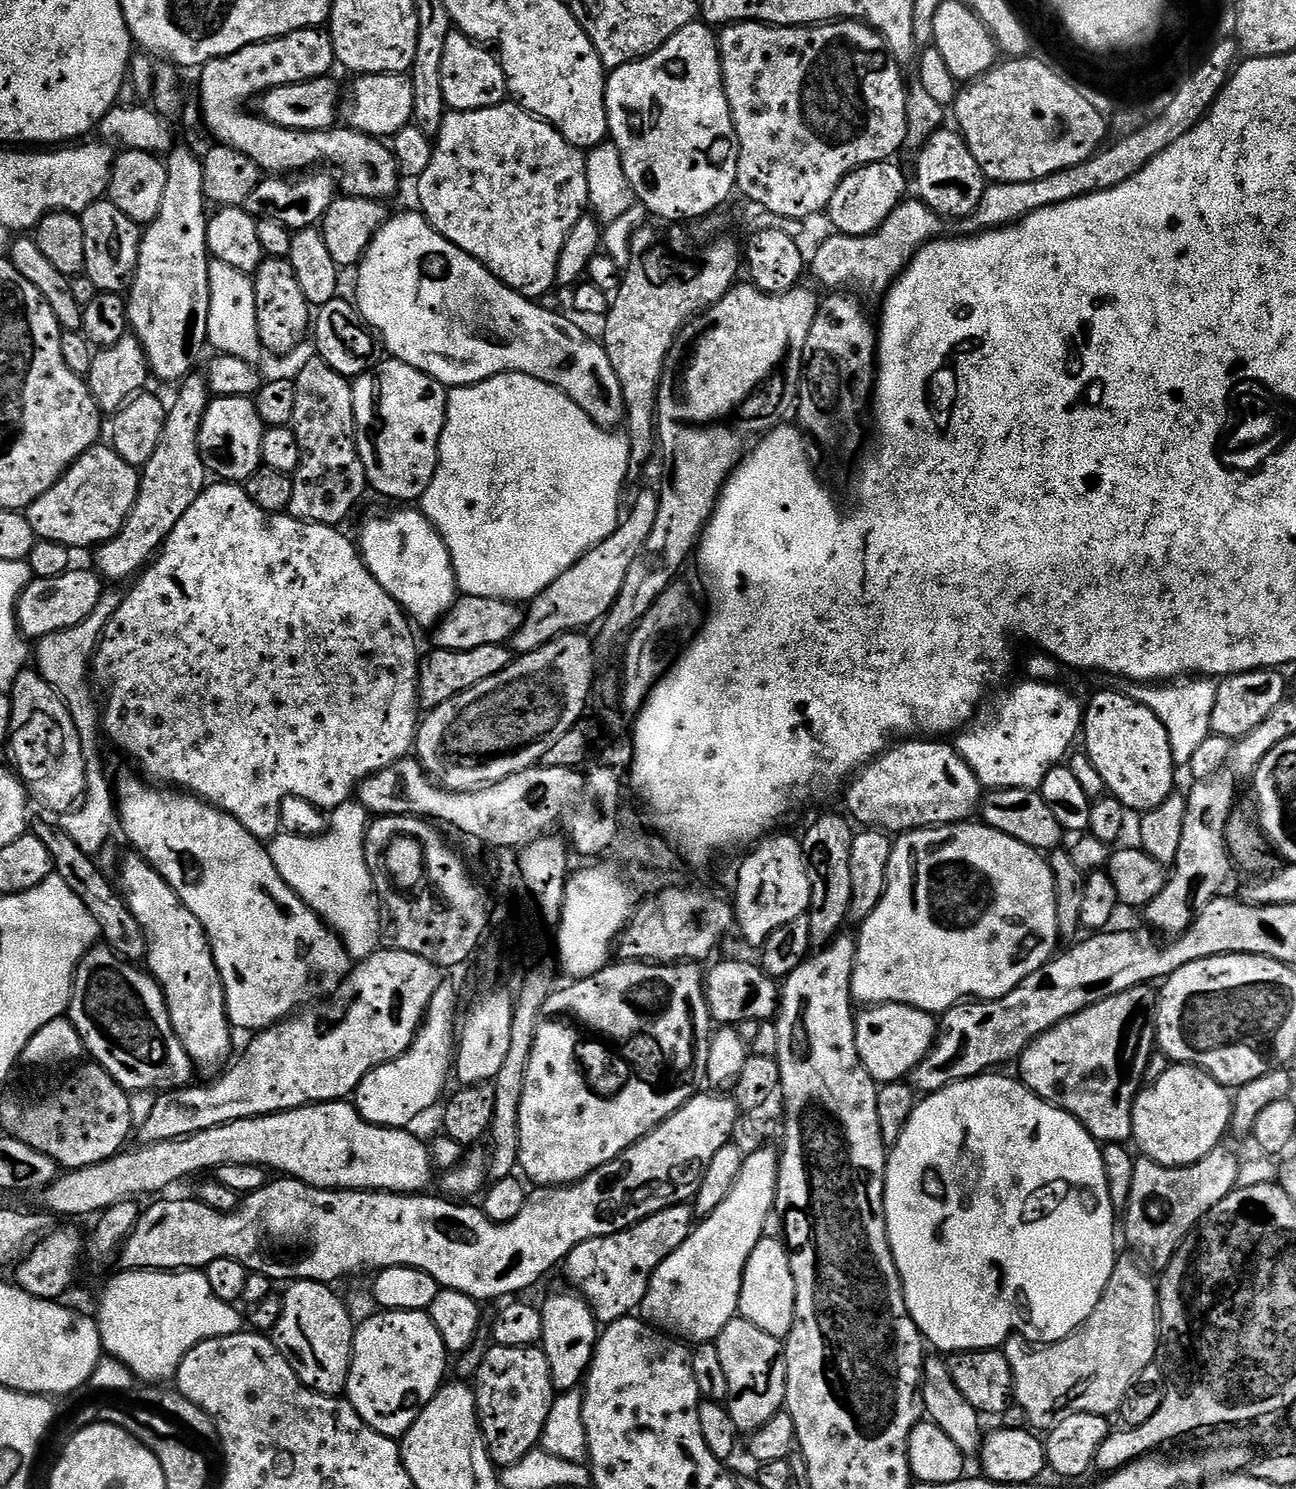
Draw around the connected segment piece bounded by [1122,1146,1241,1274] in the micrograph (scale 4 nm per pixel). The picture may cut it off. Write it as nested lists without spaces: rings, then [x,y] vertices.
[[[1227,1146],[1210,1150],[1206,1158],[1187,1164],[1185,1168],[1167,1168],[1147,1158],[1136,1160],[1128,1207],[1122,1212],[1122,1236],[1128,1239],[1129,1246],[1133,1248],[1131,1251],[1145,1269],[1156,1274],[1163,1273],[1180,1248],[1180,1243],[1202,1217],[1210,1214],[1222,1198],[1236,1191],[1240,1166],[1241,1161],[1236,1160]]]

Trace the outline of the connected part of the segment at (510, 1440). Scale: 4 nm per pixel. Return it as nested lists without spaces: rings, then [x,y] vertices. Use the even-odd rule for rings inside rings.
[[[492,1346],[485,1351],[484,1360],[480,1363],[474,1377],[476,1394],[476,1413],[480,1415],[480,1429],[488,1447],[492,1463],[497,1469],[509,1468],[514,1462],[526,1458],[540,1443],[540,1435],[546,1426],[546,1418],[550,1414],[550,1406],[554,1399],[550,1362],[546,1358],[543,1347],[502,1348]]]

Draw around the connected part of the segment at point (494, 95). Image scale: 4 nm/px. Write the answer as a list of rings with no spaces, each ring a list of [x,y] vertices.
[[[453,30],[446,38],[446,50],[442,53],[442,94],[449,109],[473,112],[505,103],[508,83],[499,59],[488,51],[459,30]]]

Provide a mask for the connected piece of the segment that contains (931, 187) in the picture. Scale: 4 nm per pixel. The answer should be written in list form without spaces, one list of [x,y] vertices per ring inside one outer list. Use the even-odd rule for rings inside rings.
[[[941,127],[940,131],[935,132],[919,148],[916,180],[914,176],[914,196],[939,216],[948,220],[960,220],[963,216],[975,213],[978,202],[982,202],[986,181],[978,162],[974,162],[974,154],[970,154],[963,136],[959,131],[949,128]]]

